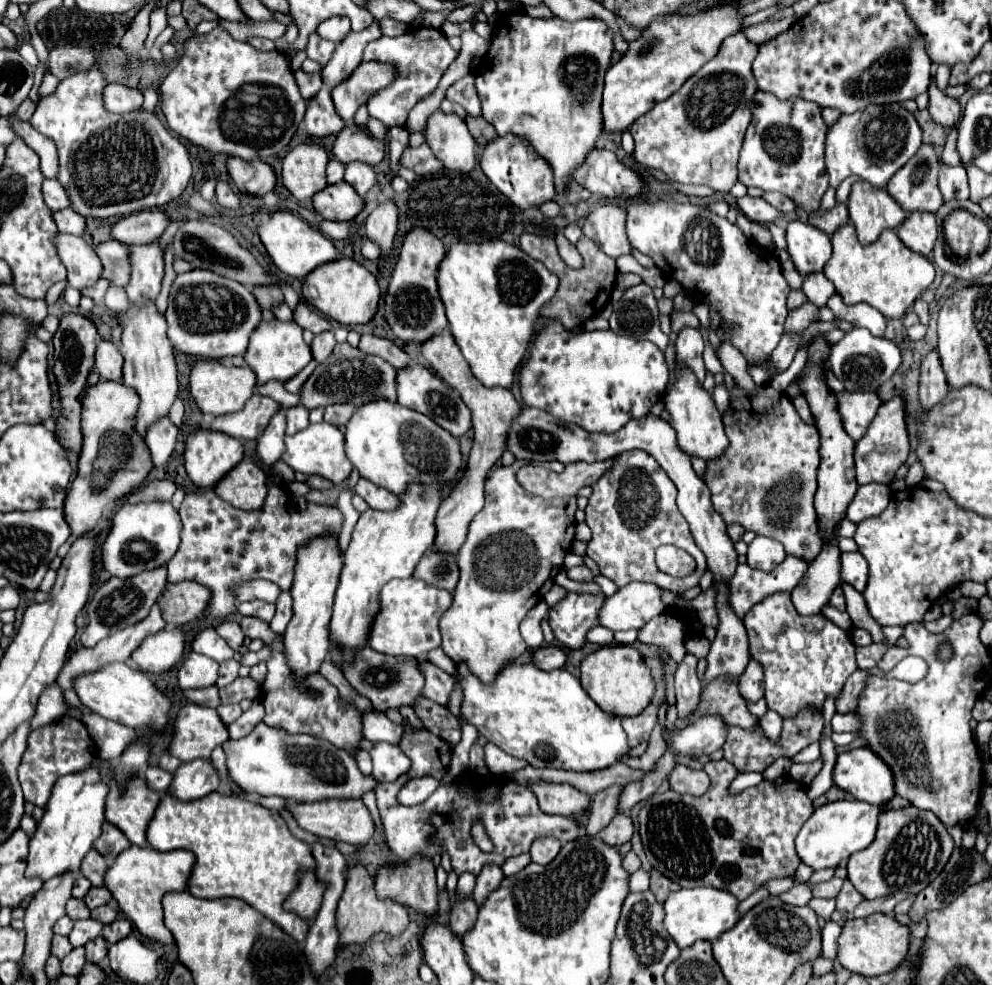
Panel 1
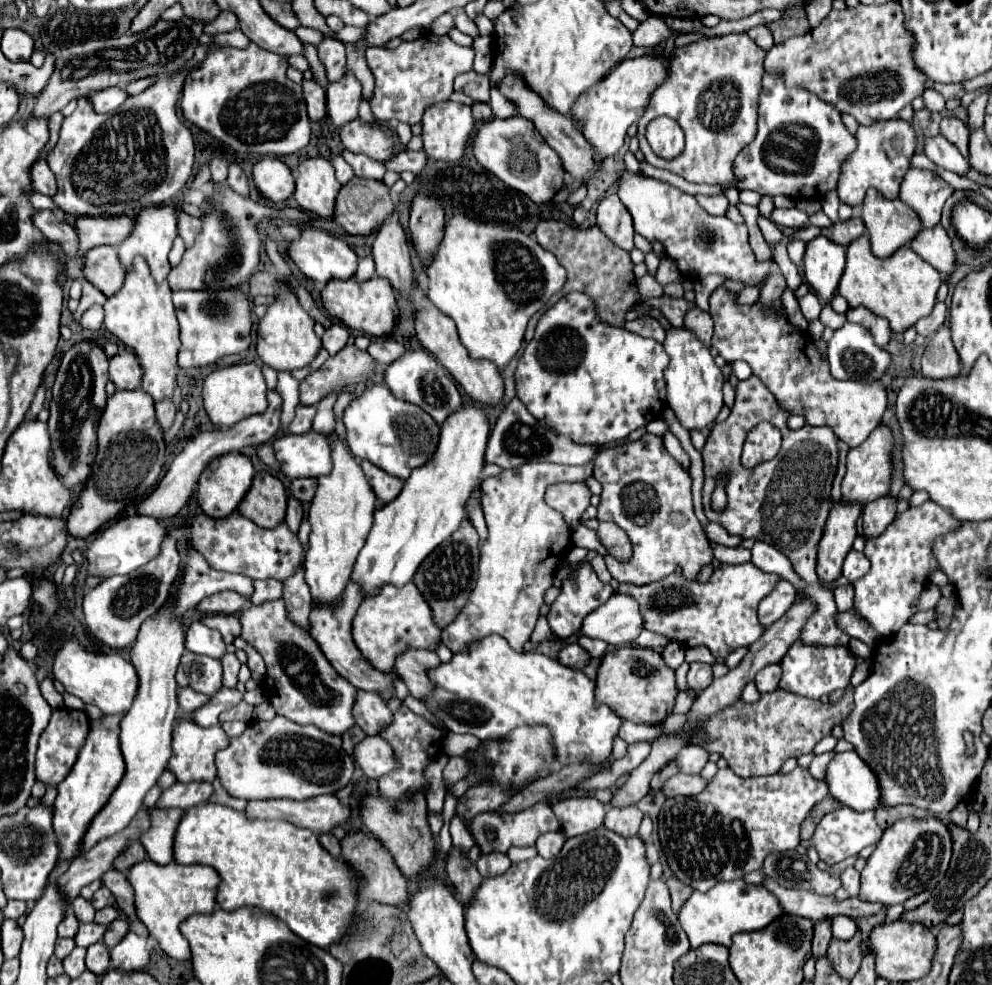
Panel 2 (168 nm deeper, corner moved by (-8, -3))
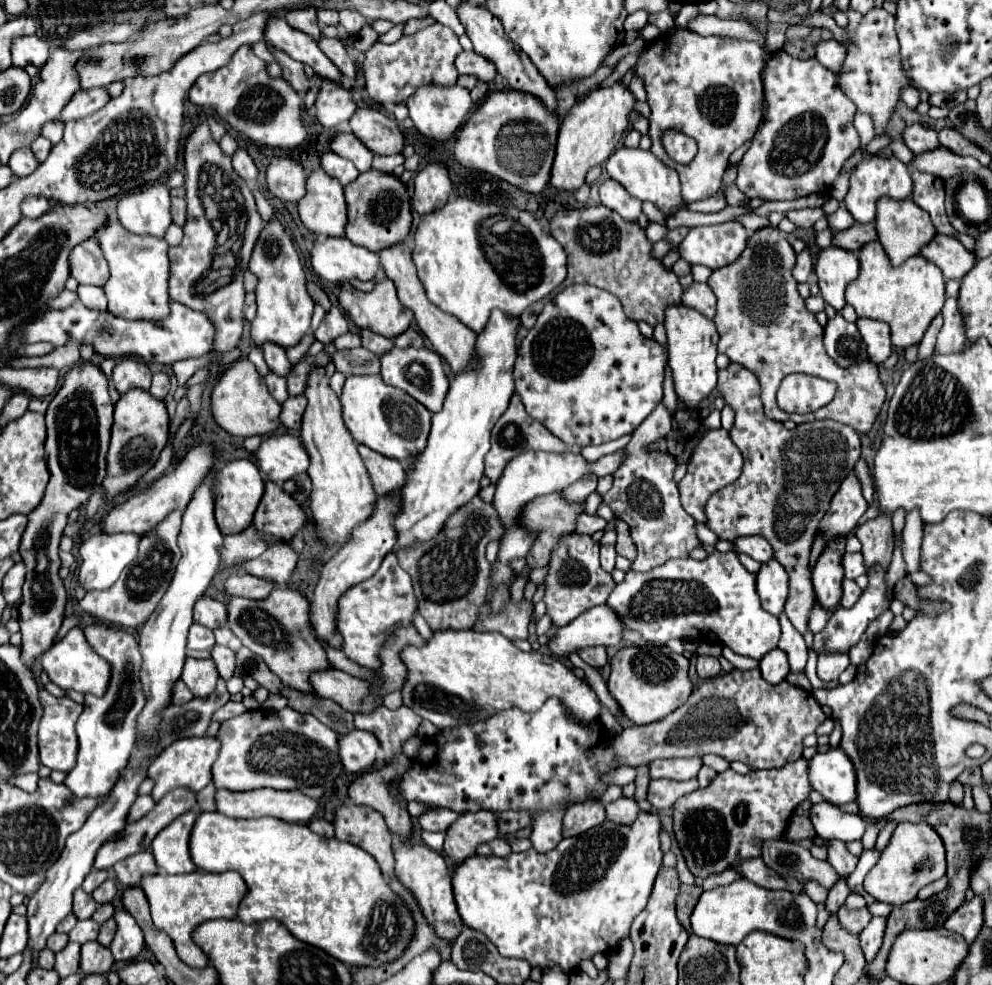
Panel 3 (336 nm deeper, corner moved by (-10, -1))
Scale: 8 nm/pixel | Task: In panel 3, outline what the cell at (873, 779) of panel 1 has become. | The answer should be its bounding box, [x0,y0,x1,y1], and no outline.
[809,748,855,806]

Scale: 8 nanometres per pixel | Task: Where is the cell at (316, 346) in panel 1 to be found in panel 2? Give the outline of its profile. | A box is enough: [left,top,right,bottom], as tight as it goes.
[321,324,349,356]

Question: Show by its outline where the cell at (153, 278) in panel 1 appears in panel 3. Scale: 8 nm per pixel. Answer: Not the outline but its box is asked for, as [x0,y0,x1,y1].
[117,184,171,236]

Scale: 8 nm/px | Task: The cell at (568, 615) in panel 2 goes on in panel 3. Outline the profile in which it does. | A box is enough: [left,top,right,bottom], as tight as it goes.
[545,532,615,626]

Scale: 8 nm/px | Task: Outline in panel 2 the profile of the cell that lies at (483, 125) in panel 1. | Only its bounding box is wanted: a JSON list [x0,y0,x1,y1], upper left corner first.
[473,104,491,122]

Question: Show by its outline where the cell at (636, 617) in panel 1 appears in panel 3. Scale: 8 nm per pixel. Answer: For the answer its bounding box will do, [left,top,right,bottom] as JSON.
[547,606,623,658]

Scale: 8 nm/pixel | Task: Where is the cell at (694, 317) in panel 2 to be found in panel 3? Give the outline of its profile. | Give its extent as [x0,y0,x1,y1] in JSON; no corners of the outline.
[681,282,715,318]

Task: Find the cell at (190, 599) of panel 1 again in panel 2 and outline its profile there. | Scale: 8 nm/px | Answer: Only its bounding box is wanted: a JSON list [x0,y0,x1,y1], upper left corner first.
[195,592,247,614]

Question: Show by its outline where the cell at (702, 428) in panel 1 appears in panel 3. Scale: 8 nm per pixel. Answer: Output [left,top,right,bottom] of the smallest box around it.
[665,304,717,408]

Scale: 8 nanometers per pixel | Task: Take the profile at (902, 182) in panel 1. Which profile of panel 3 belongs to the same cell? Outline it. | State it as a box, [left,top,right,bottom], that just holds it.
[911,170,975,252]

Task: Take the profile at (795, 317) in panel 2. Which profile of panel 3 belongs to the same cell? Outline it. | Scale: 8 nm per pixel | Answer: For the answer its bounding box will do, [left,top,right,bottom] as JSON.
[793,248,813,282]

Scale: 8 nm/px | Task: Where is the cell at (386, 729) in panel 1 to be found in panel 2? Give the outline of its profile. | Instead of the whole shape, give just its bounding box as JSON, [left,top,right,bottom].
[353,690,393,736]

